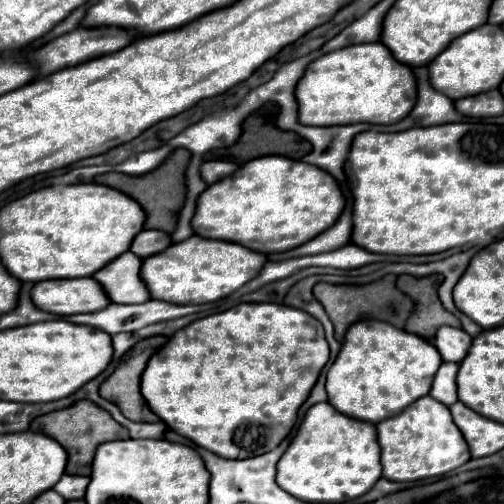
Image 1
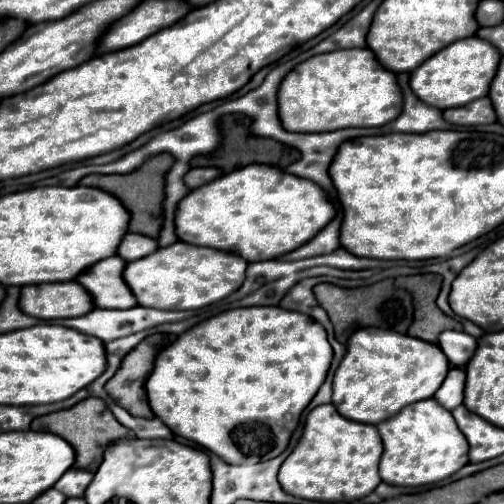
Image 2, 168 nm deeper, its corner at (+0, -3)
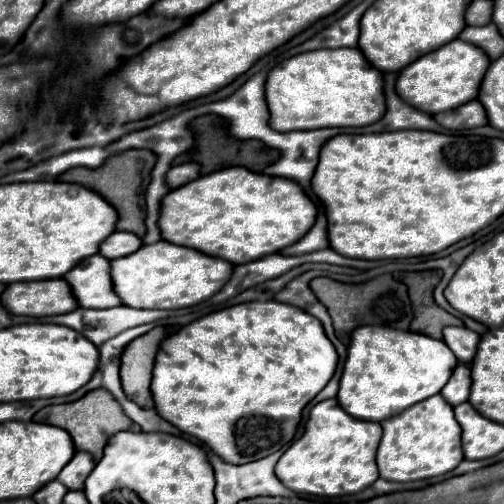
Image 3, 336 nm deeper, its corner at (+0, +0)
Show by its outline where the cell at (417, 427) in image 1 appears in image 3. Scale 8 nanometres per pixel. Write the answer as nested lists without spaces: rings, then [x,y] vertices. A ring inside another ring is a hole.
[[[440,394],[428,398],[425,402],[413,404],[397,416],[383,420],[381,426],[383,438],[377,450],[377,466],[381,478],[385,480],[411,482],[441,476],[457,468],[463,460],[463,448],[459,444],[461,426],[457,424],[453,407]]]

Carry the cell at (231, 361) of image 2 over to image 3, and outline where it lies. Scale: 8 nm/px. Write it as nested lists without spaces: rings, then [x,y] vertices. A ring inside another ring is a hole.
[[[275,300],[245,302],[203,316],[165,338],[155,358],[151,392],[161,418],[203,440],[225,462],[247,464],[291,442],[303,408],[323,390],[335,368],[335,346],[315,316]]]

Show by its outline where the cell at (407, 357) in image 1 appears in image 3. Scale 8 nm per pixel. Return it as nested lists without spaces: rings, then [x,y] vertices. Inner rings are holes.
[[[359,326],[351,334],[337,402],[353,418],[381,422],[439,394],[455,366],[457,358],[443,340],[387,326]]]

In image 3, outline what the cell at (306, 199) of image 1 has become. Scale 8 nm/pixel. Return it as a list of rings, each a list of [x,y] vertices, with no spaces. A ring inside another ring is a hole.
[[[223,168],[207,176],[201,176],[199,180],[193,180],[183,188],[171,190],[165,196],[165,200],[161,200],[159,228],[163,240],[167,242],[195,248],[203,254],[229,260],[231,264],[247,264],[249,260],[259,260],[301,240],[305,232],[313,228],[315,218],[317,206],[311,202],[311,198],[303,192],[303,188],[295,180],[257,174],[247,168]]]

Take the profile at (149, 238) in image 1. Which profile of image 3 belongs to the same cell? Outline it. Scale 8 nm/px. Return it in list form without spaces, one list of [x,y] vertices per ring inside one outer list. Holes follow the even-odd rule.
[[[113,232],[99,248],[99,254],[103,254],[109,260],[115,258],[123,258],[129,256],[133,252],[137,252],[143,246],[141,238],[135,236],[133,232]]]

